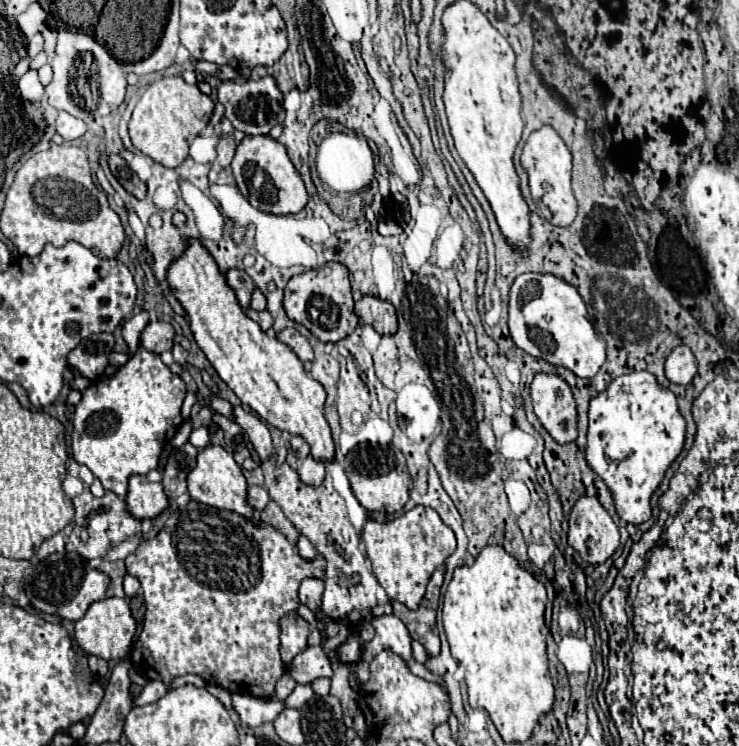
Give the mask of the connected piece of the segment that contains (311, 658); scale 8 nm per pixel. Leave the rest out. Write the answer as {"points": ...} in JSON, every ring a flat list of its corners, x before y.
{"points":[[308,646,292,660,288,672,297,684,302,685,310,684,314,678,320,678,320,676,328,676,328,678,332,676,330,660,321,646]]}

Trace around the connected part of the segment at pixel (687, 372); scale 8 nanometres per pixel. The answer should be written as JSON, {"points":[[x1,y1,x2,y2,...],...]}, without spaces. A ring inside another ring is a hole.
{"points":[[688,346,674,348,666,362,664,362,664,374,674,384,690,384,690,380,696,376,698,362]]}

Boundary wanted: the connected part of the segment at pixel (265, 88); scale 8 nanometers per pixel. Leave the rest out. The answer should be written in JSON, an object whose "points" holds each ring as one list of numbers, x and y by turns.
{"points":[[264,76,260,80,248,80,244,84,222,82,218,88,218,100,226,108,226,118,232,122,234,130,244,134,268,134,272,126,284,122,284,108,282,108,282,92,272,76]]}

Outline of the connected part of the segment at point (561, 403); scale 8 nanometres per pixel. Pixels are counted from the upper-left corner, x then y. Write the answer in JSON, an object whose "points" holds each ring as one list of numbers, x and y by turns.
{"points":[[538,372,530,384,534,412,550,436,560,442,574,442,576,430,576,402,570,386,558,374]]}

